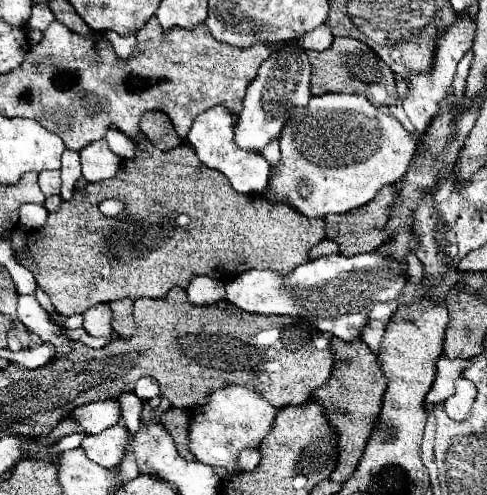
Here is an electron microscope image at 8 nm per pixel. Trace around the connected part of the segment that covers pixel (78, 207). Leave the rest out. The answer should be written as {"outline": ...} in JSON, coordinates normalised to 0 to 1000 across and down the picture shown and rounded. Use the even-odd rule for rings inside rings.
{"outline":[[[308,283],[296,287],[300,303],[283,299],[275,319],[255,323],[234,360],[152,388],[148,404],[127,408],[119,428],[99,432],[94,461],[62,469],[66,521],[33,513],[33,525],[70,554],[74,570],[103,598],[119,634],[148,638],[205,610],[251,602],[337,602],[357,578],[382,586],[402,558],[427,558],[464,574],[513,541],[595,554],[608,537],[628,533],[637,501],[669,481],[665,440],[628,440],[600,424],[600,416],[554,412],[542,392],[489,392],[460,352],[419,335],[402,319],[390,291],[337,307],[308,291]],[[218,400],[251,404],[263,436],[246,444],[218,440],[201,424],[201,412]]]}

